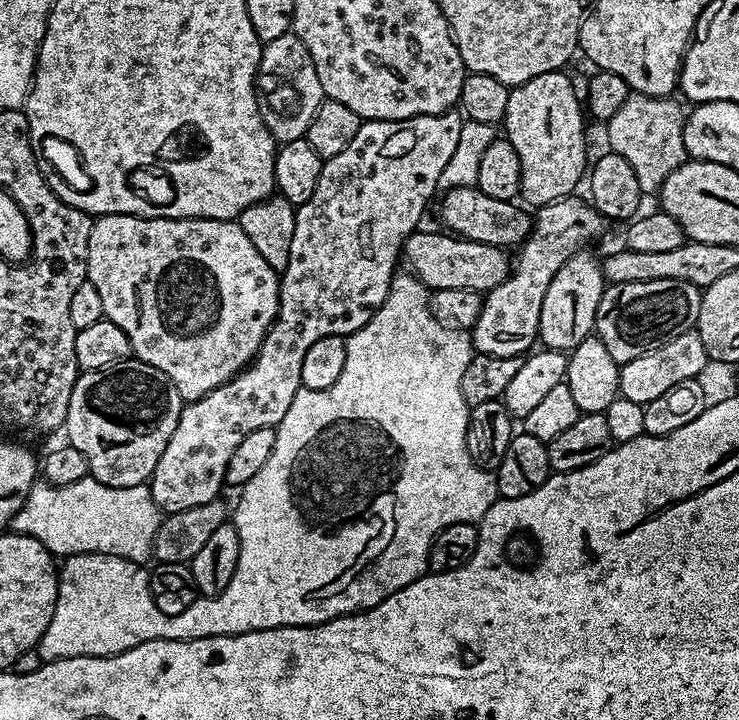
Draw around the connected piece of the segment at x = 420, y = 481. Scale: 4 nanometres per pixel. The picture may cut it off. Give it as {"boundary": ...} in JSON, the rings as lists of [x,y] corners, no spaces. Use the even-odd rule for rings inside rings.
{"boundary":[[[411,274],[393,275],[392,285],[386,294],[386,302],[362,326],[362,330],[352,333],[346,340],[346,366],[342,366],[342,374],[338,374],[338,382],[326,390],[310,390],[301,386],[298,394],[294,394],[294,402],[290,402],[290,410],[286,410],[286,418],[276,425],[276,441],[270,458],[266,458],[266,466],[250,478],[239,489],[240,501],[234,504],[234,527],[240,539],[238,566],[234,578],[230,578],[230,586],[217,596],[197,598],[182,614],[162,614],[158,606],[154,606],[154,598],[150,594],[150,586],[145,569],[132,560],[121,556],[111,556],[101,552],[83,552],[77,556],[69,556],[59,565],[58,583],[56,585],[56,605],[50,618],[50,626],[42,634],[38,645],[40,659],[44,662],[65,660],[71,656],[116,656],[119,652],[130,650],[142,642],[155,640],[197,640],[211,636],[237,636],[243,632],[257,632],[263,628],[309,628],[312,624],[325,624],[339,616],[350,616],[353,612],[363,612],[365,608],[378,606],[390,594],[414,582],[419,576],[429,571],[428,555],[434,538],[446,526],[451,524],[476,524],[484,517],[486,510],[496,503],[495,475],[489,469],[480,468],[472,461],[466,450],[466,430],[468,429],[469,407],[462,398],[462,373],[472,361],[474,349],[469,333],[458,328],[442,326],[432,317],[430,307],[430,292],[421,280]]]}

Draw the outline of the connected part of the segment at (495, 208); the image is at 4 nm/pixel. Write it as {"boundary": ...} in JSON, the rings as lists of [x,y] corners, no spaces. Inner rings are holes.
{"boundary":[[[475,186],[449,188],[441,198],[440,218],[445,225],[442,226],[465,240],[482,242],[495,248],[516,248],[531,232],[533,219],[524,212],[526,210],[523,207],[518,208],[519,205],[513,201],[490,198]]]}

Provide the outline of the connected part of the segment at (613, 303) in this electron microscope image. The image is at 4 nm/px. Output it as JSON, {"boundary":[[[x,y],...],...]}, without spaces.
{"boundary":[[[682,280],[608,284],[598,302],[595,335],[616,364],[634,362],[634,358],[642,358],[642,354],[666,346],[670,338],[693,331],[700,313],[701,295],[699,287]]]}

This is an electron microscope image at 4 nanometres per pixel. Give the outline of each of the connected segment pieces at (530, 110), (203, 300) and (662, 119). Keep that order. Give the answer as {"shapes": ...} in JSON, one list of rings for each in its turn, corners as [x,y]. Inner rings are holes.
{"shapes":[[[[561,70],[538,74],[538,78],[530,78],[530,82],[515,85],[508,94],[502,128],[508,131],[506,138],[514,146],[514,154],[518,154],[519,199],[525,200],[525,205],[549,204],[573,195],[586,176],[589,163],[588,148],[584,145],[586,112],[578,88],[566,73]]],[[[111,214],[99,217],[90,230],[87,283],[92,284],[94,290],[98,290],[98,298],[102,300],[102,310],[106,319],[114,322],[114,326],[120,327],[122,334],[126,334],[126,338],[130,340],[132,356],[162,370],[162,374],[166,374],[166,378],[175,386],[181,401],[184,402],[202,398],[210,390],[222,386],[227,380],[238,375],[242,369],[248,367],[256,356],[257,350],[262,346],[280,309],[279,275],[254,248],[254,243],[250,242],[250,238],[246,236],[236,220],[198,220],[195,218],[147,220],[145,216],[114,216]]],[[[632,94],[629,95],[628,101],[622,106],[622,110],[618,110],[618,114],[614,114],[614,118],[610,118],[606,122],[606,128],[608,128],[607,147],[618,153],[622,158],[626,158],[626,162],[630,162],[634,175],[638,177],[641,193],[659,193],[662,182],[666,182],[666,178],[670,178],[670,174],[674,174],[674,170],[678,170],[678,166],[685,163],[684,121],[686,112],[685,109],[680,109],[674,101],[675,99],[663,96]]]]}

